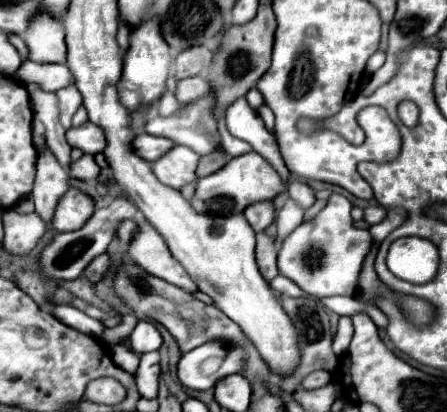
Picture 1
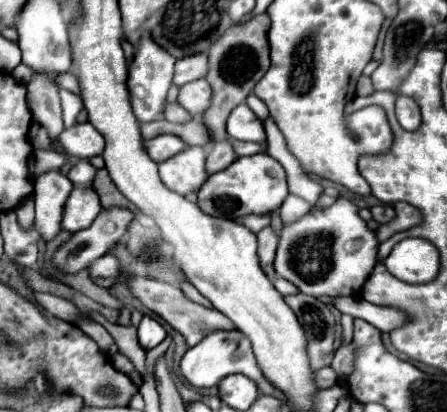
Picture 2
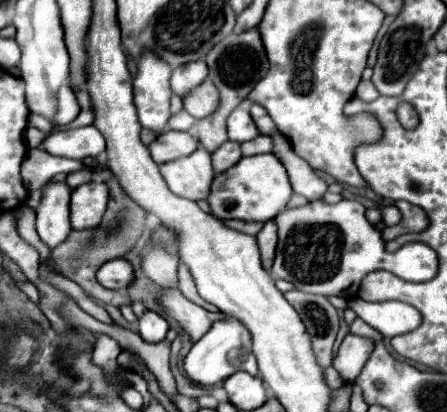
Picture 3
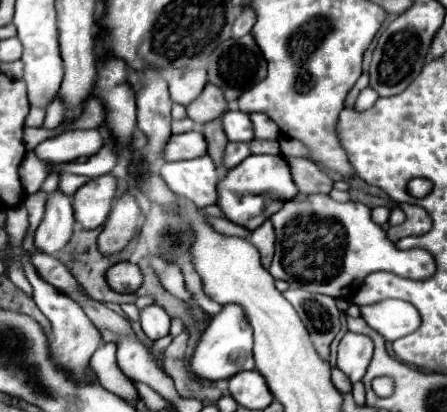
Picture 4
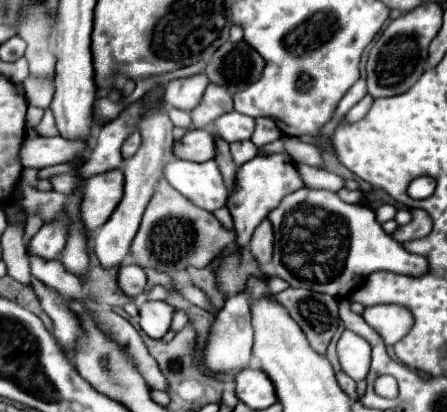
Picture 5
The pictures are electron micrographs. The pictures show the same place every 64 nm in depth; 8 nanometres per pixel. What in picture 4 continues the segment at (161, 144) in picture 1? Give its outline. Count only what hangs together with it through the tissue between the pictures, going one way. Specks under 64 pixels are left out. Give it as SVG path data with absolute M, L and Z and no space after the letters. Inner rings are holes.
M186 132L186 134L176 134L170 136L166 144L166 160L190 160L206 154L206 138L202 132Z

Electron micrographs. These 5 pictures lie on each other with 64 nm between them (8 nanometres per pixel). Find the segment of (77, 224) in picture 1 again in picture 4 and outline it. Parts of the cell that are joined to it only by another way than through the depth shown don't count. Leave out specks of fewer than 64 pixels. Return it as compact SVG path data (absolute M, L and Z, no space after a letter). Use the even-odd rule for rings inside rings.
M104 174L104 176L88 180L74 194L76 222L86 230L94 230L102 226L112 210L116 190L118 190L118 182L116 182L116 176L112 174Z

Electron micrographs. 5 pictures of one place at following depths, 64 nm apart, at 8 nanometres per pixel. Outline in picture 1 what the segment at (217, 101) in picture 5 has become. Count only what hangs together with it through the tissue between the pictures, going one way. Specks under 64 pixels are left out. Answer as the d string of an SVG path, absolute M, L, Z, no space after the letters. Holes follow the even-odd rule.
M194 76L194 78L188 78L188 80L180 80L178 82L178 88L176 88L176 98L180 104L192 104L204 96L208 96L208 82L202 78L202 76Z

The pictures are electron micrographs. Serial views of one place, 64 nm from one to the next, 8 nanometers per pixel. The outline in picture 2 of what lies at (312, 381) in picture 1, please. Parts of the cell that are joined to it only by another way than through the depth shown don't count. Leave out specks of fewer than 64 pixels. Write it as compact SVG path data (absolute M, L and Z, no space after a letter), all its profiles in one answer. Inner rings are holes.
M330 366L316 372L316 384L318 384L320 388L330 388L330 386L334 386L336 382L338 382L338 376L336 376L336 372L334 372Z

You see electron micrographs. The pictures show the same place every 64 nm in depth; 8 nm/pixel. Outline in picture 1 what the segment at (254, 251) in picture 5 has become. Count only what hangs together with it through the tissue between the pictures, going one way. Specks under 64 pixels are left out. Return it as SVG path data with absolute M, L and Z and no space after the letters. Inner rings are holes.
M266 232L256 234L256 240L258 240L258 244L256 244L258 268L260 268L260 272L266 280L272 280L278 274L278 268L276 268L276 252L278 252L276 242Z

